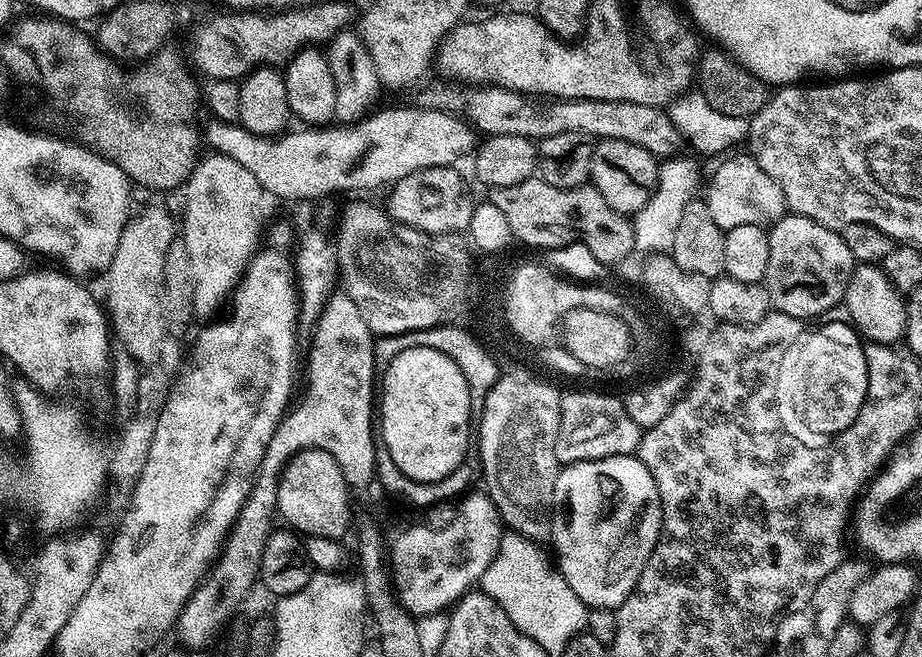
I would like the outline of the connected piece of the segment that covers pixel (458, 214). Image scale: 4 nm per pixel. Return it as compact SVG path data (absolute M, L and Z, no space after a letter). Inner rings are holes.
M439 164L433 168L422 168L417 172L412 172L404 176L401 180L391 185L386 203L386 211L389 216L399 220L401 224L409 224L412 228L422 229L424 232L437 233L440 231L455 232L467 229L470 218L472 217L473 205L468 204L464 197L464 180L460 177L459 167L445 166Z

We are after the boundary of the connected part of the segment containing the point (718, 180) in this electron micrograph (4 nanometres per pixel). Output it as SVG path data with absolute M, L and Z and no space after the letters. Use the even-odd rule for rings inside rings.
M729 155L716 168L712 181L708 184L708 204L706 214L711 217L713 224L725 230L734 226L771 226L781 220L786 214L786 205L782 186L758 166L751 155Z

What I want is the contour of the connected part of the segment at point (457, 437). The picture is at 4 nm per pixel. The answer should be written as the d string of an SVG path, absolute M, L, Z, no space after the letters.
M417 346L415 348L407 348L398 353L397 356L391 357L387 361L388 364L384 368L384 377L378 380L378 432L384 435L382 446L390 454L390 458L394 458L397 466L405 472L412 480L421 480L428 483L434 480L442 480L446 476L453 475L456 467L464 463L464 455L467 452L467 446L470 443L470 390L466 378L462 374L462 370L458 370L455 360L452 357L442 354L439 348L426 348Z

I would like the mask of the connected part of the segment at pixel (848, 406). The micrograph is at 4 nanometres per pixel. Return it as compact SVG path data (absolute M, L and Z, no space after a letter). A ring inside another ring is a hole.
M827 321L826 325L812 331L801 329L786 348L781 382L781 398L784 424L788 430L800 434L800 428L828 432L847 427L848 422L858 410L858 404L864 404L869 388L868 363L864 344L859 333L849 323Z

